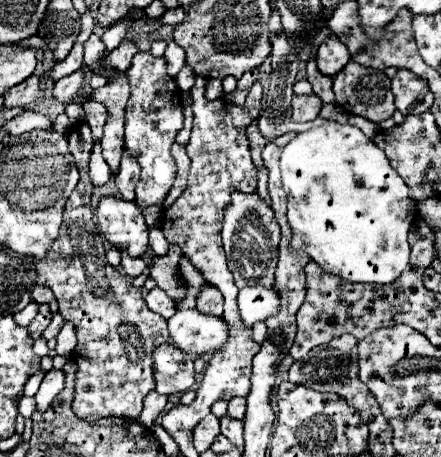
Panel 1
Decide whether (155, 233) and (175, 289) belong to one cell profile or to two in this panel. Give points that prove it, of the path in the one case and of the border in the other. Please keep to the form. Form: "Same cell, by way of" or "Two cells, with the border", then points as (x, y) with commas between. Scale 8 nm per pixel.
Two cells, with the border (155, 255), (161, 257), (167, 256), (169, 245)

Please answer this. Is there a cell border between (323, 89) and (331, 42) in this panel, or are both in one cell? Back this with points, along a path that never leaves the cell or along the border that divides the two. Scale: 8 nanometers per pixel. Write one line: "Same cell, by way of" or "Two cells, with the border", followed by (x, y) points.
Two cells, with the border (315, 59), (317, 62), (318, 70), (323, 75), (333, 77)

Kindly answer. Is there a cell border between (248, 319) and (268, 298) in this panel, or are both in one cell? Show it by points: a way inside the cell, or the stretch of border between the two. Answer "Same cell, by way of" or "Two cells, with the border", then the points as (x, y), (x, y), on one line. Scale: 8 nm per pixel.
Same cell, by way of (262, 307)

